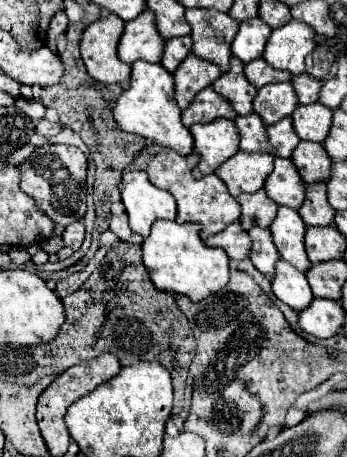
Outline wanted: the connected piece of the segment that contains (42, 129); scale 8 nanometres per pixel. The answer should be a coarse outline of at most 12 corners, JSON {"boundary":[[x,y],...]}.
{"boundary":[[41,119],[37,133],[53,137],[63,129],[61,123]]}

